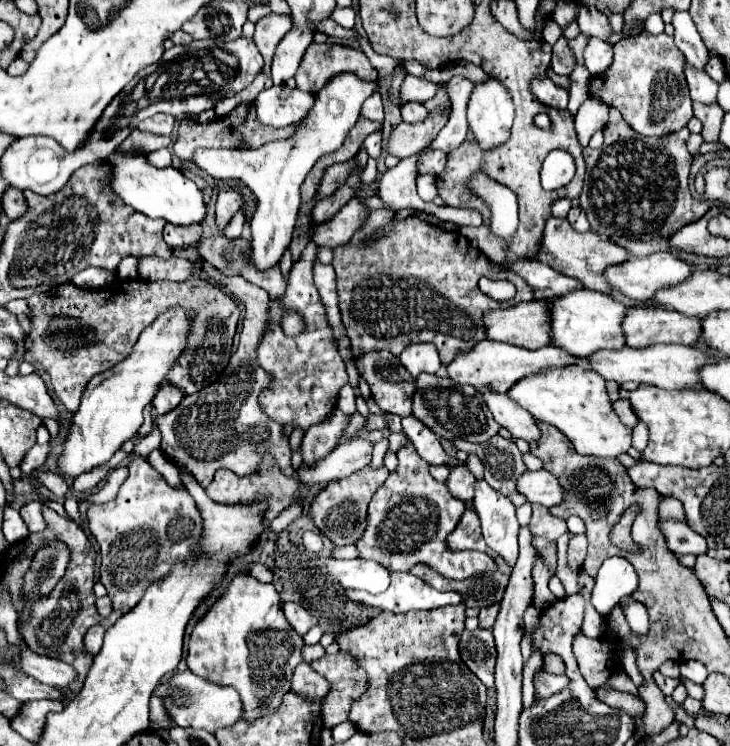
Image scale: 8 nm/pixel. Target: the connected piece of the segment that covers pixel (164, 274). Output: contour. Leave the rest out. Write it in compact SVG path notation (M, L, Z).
M171 256L169 260L161 258L139 258L139 276L143 280L175 280L183 282L191 276L193 262L185 262L179 256Z

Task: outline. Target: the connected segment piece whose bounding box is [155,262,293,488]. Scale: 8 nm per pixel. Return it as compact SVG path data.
M207 262L201 264L201 272L209 280L225 287L233 294L233 298L245 304L243 332L237 352L231 356L217 382L197 394L185 396L175 410L157 416L155 424L163 436L161 450L167 454L169 460L185 468L203 488L211 484L213 474L219 468L227 468L239 476L253 474L263 458L263 452L271 452L277 458L281 472L285 476L291 476L293 452L289 446L289 436L283 434L281 424L275 424L275 420L271 422L263 408L259 408L259 392L263 392L263 388L267 388L267 380L271 380L271 376L267 376L267 372L263 372L263 368L259 368L255 360L257 344L261 344L269 322L269 294L263 288L245 282L241 276L225 276Z

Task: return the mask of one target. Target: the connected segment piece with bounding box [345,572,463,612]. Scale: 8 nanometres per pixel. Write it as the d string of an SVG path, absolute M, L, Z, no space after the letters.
M393 572L391 586L383 594L369 594L359 590L347 590L345 594L349 600L391 612L433 610L449 604L459 604L463 600L459 592L439 592L409 572L407 574Z

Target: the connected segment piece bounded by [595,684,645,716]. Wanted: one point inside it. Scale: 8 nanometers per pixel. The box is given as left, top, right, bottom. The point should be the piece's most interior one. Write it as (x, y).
(631, 704)

